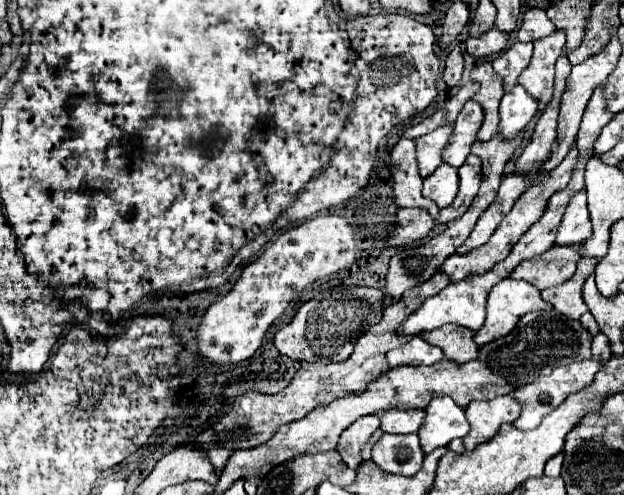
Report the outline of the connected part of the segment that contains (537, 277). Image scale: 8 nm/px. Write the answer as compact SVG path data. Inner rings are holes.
M552 246L544 254L522 262L510 278L526 280L534 284L534 288L554 288L572 278L576 264L580 260L578 246Z

